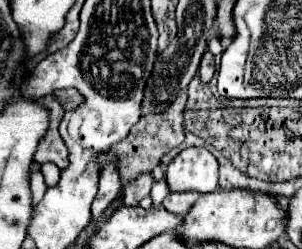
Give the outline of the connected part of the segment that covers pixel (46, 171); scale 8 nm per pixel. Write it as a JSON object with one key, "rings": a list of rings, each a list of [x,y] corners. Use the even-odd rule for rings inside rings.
{"rings":[[[43,164],[43,166],[41,166],[41,174],[43,174],[47,186],[57,186],[57,182],[59,182],[59,172],[61,172],[61,170],[59,170],[55,164]]]}

